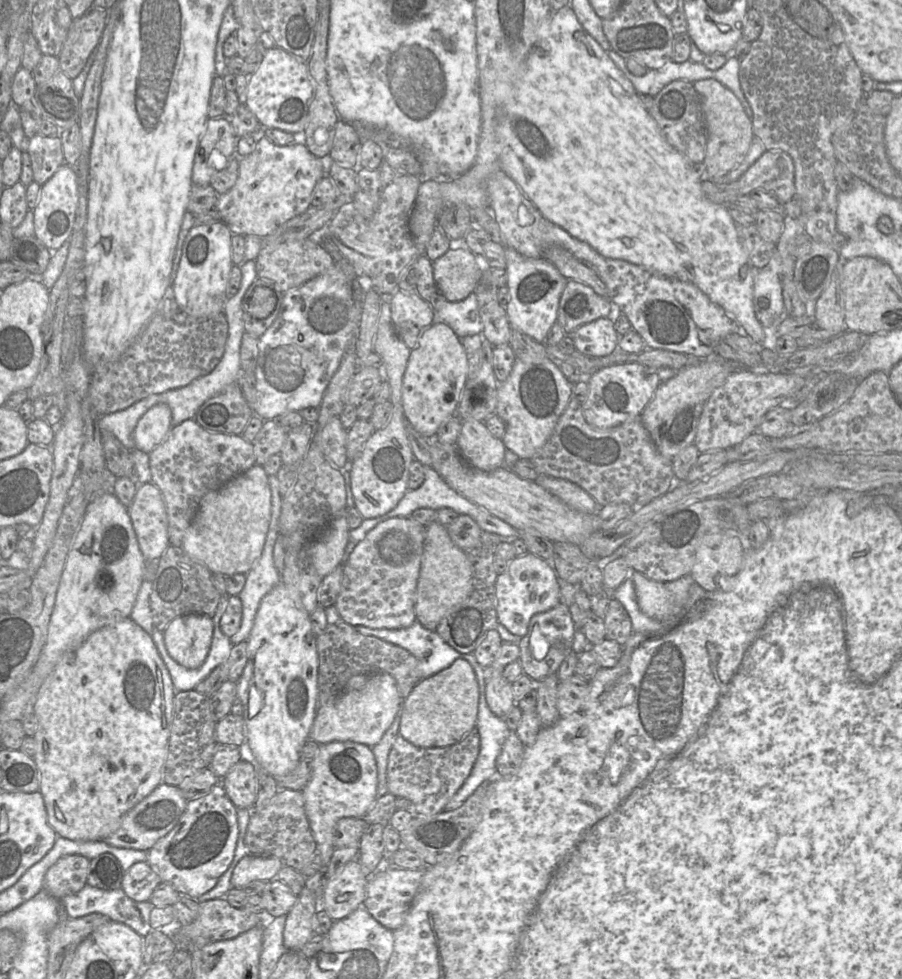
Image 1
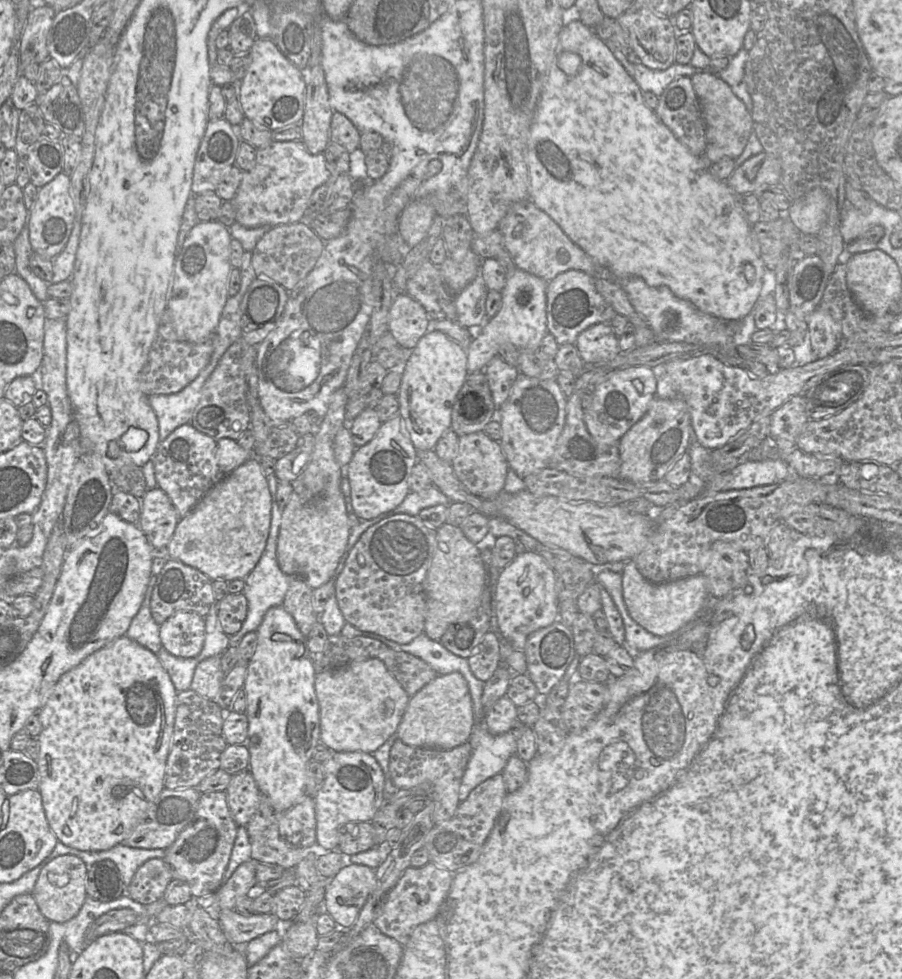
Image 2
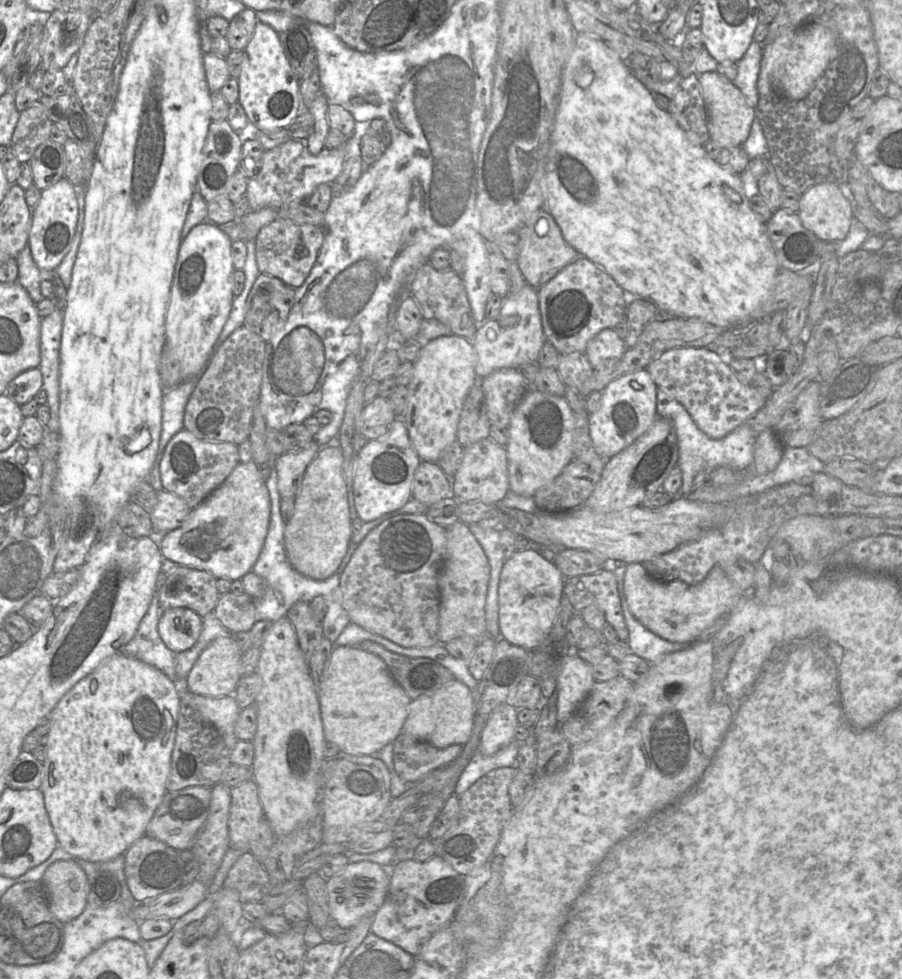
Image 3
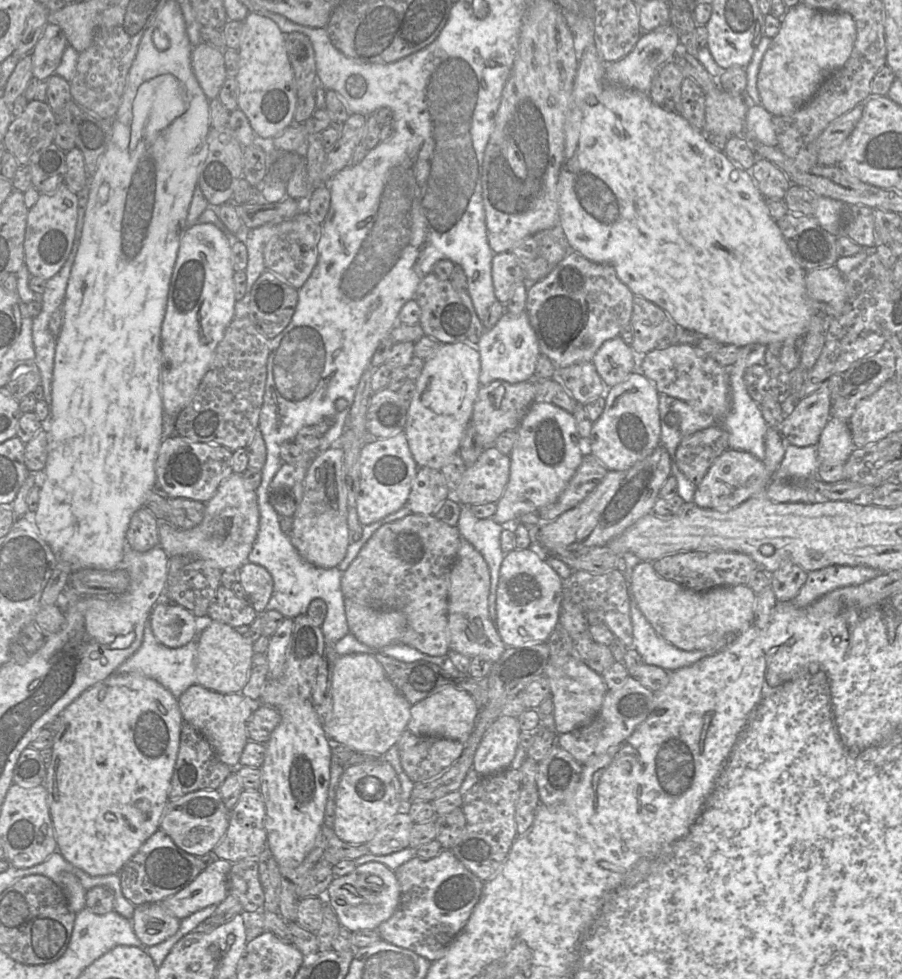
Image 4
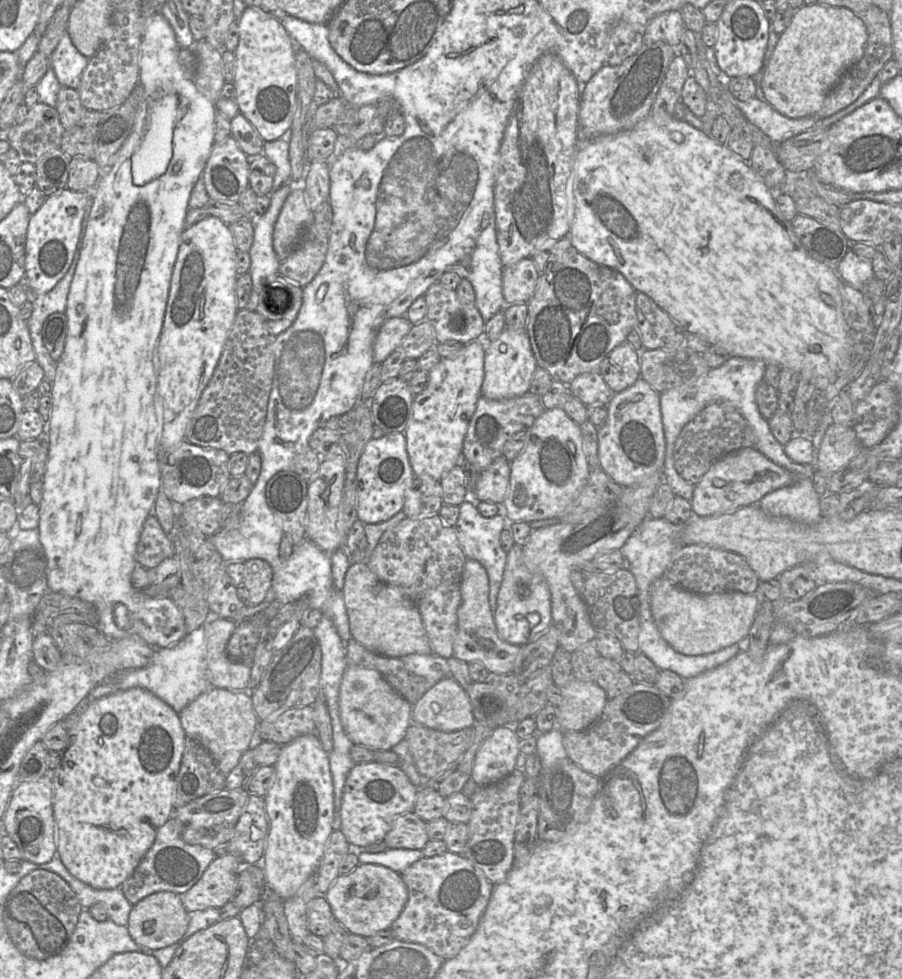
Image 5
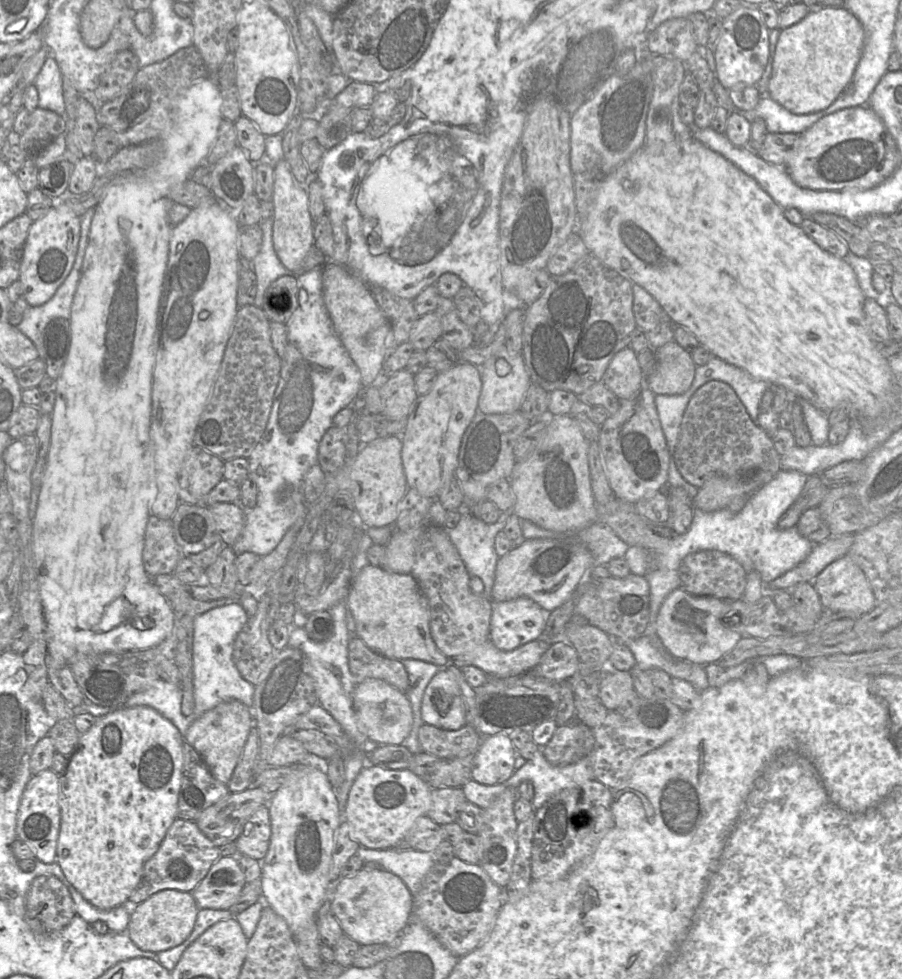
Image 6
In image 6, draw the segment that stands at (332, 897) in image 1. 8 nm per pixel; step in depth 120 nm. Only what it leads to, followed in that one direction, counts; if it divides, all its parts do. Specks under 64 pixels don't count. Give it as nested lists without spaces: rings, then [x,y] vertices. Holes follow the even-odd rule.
[[[366,867],[342,879],[331,903],[331,913],[338,920],[343,934],[360,945],[386,944],[405,929],[412,918],[413,896],[396,875],[382,867]]]

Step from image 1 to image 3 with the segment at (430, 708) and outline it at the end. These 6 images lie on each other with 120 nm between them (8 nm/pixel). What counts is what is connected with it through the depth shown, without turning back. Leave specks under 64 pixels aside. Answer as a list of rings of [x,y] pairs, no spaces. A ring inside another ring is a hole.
[[[454,679],[431,695],[422,695],[410,701],[409,713],[402,733],[417,740],[444,749],[457,744],[463,746],[469,739],[475,717],[475,699],[471,690]]]

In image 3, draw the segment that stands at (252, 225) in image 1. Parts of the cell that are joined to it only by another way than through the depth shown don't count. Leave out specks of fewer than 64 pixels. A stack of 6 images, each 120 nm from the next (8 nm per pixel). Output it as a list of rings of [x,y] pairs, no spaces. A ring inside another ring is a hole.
[[[289,139],[285,143],[264,151],[263,165],[259,173],[248,179],[246,197],[250,205],[250,211],[258,211],[263,208],[280,209],[294,202],[306,201],[315,189],[321,184],[331,184],[340,175],[346,160],[346,144],[336,149],[323,149],[318,155],[312,155],[305,142]]]

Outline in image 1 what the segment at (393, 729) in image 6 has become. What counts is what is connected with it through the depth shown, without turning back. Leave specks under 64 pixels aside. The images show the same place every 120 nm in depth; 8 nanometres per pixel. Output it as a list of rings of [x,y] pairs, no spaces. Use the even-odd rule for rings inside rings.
[[[382,672],[371,675],[360,689],[345,691],[325,705],[318,706],[309,739],[319,744],[350,741],[373,747],[393,723],[403,701],[390,674]]]

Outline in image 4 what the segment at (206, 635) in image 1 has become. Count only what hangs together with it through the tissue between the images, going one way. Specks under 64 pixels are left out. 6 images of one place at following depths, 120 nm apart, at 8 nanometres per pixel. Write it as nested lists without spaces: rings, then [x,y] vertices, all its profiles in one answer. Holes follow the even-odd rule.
[[[172,602],[155,604],[148,623],[155,638],[169,648],[182,647],[197,639],[200,633],[200,621],[186,608]]]

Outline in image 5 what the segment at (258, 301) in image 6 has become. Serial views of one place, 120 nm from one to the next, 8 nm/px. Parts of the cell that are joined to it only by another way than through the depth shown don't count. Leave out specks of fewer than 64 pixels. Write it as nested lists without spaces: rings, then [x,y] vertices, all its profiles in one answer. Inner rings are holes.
[[[290,179],[289,182],[273,191],[270,194],[269,208],[263,215],[257,216],[254,220],[253,243],[248,251],[252,289],[245,307],[247,310],[256,310],[264,280],[279,271],[281,260],[276,255],[273,247],[274,225],[287,196],[296,187],[301,186],[296,186],[296,181]]]

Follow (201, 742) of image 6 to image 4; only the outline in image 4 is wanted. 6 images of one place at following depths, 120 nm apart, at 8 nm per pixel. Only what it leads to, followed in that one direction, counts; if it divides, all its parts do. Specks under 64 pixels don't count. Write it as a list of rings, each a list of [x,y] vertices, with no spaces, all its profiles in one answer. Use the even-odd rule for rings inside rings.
[[[194,684],[178,698],[183,721],[198,730],[211,744],[219,760],[231,768],[239,766],[240,757],[250,741],[247,723],[255,704],[242,694],[222,694]]]

